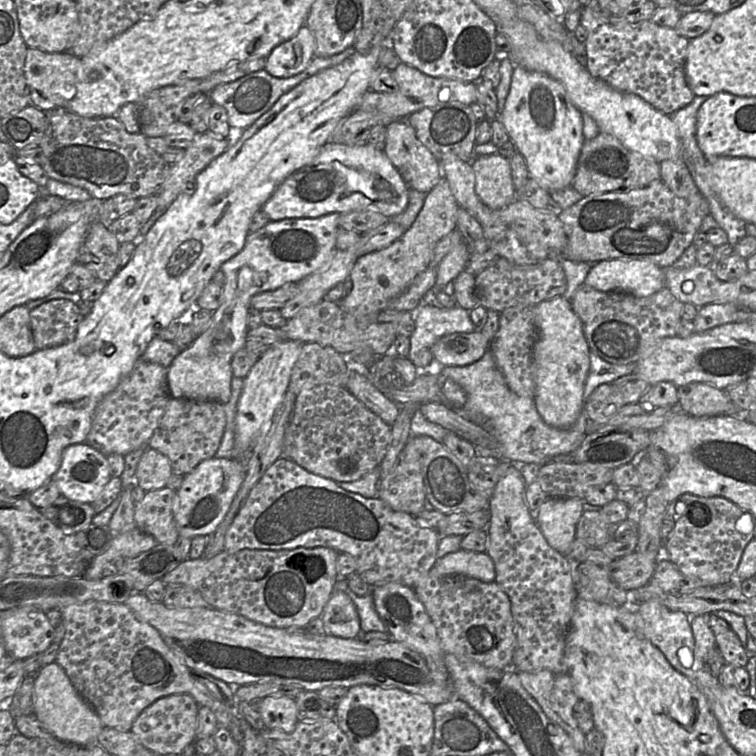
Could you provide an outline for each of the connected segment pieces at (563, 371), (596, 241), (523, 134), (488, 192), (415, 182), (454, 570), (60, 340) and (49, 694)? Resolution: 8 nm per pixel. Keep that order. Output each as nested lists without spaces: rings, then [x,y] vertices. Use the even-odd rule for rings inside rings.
[[[557,296],[533,306],[537,341],[533,350],[533,376],[537,411],[549,426],[568,429],[583,407],[585,381],[590,369],[590,348],[583,323],[571,306],[571,300]]]
[[[661,180],[644,188],[624,192],[605,192],[583,197],[559,215],[564,224],[568,243],[560,258],[591,265],[608,259],[640,259],[655,263],[661,268],[672,266],[693,242],[705,216],[710,215],[708,201],[701,193],[681,198]]]
[[[515,66],[504,109],[498,113],[496,120],[503,124],[517,152],[524,158],[530,178],[547,191],[562,190],[571,186],[585,138],[582,113],[572,104],[562,83],[546,74]]]
[[[499,154],[482,155],[472,161],[472,168],[476,179],[475,192],[489,208],[502,209],[517,199],[508,158]]]
[[[395,120],[386,127],[385,155],[396,167],[409,189],[428,194],[442,178],[439,160],[419,141],[407,120]]]
[[[460,549],[438,558],[434,568],[441,575],[464,575],[482,582],[495,581],[495,566],[486,552]]]
[[[67,299],[44,302],[30,311],[36,350],[60,346],[71,341],[85,316]]]
[[[53,662],[39,669],[33,690],[34,715],[59,740],[77,746],[96,743],[104,725],[89,703],[78,693],[63,668]]]

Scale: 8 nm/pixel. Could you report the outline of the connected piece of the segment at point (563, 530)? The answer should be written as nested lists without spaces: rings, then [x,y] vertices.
[[[548,498],[534,514],[546,541],[567,556],[576,538],[576,526],[584,512],[583,499]]]

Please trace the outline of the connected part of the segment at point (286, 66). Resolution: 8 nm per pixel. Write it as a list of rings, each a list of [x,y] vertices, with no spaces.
[[[303,25],[289,40],[277,45],[265,58],[265,67],[270,75],[289,78],[304,71],[315,56],[315,38],[307,25]]]

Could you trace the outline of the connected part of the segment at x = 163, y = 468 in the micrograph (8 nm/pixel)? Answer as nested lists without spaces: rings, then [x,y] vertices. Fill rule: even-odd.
[[[149,447],[144,451],[138,462],[135,483],[145,492],[158,490],[166,487],[172,473],[169,459]]]

